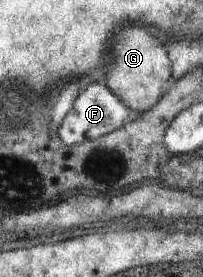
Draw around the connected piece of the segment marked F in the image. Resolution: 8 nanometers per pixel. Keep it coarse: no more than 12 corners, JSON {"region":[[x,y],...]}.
{"region":[[105,84],[76,97],[58,133],[69,147],[122,128],[133,111]]}

